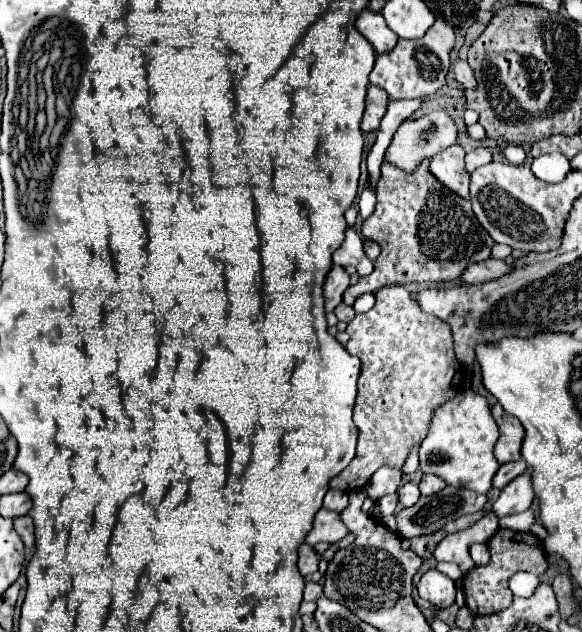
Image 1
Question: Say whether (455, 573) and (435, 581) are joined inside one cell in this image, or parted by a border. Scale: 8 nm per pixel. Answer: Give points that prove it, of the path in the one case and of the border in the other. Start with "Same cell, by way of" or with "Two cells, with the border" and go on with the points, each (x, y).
Two cells, with the border (436, 569), (442, 572), (442, 574), (449, 576), (449, 578), (451, 578), (455, 582)

